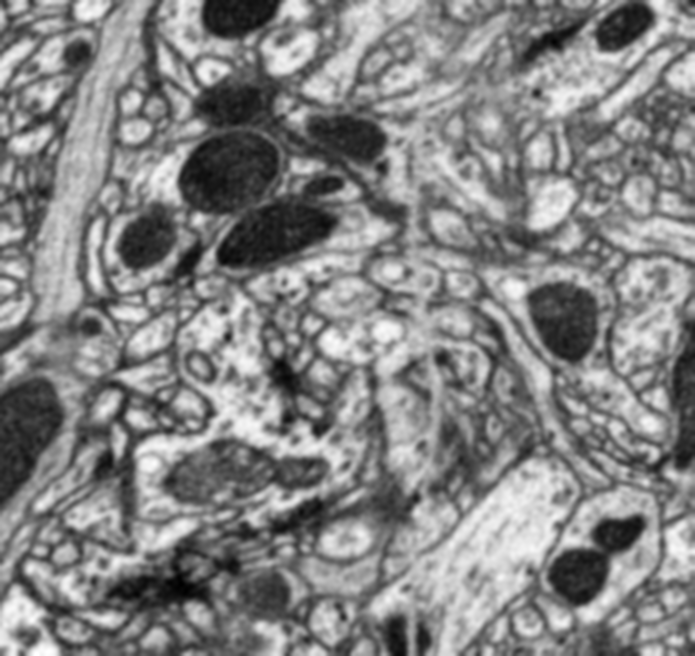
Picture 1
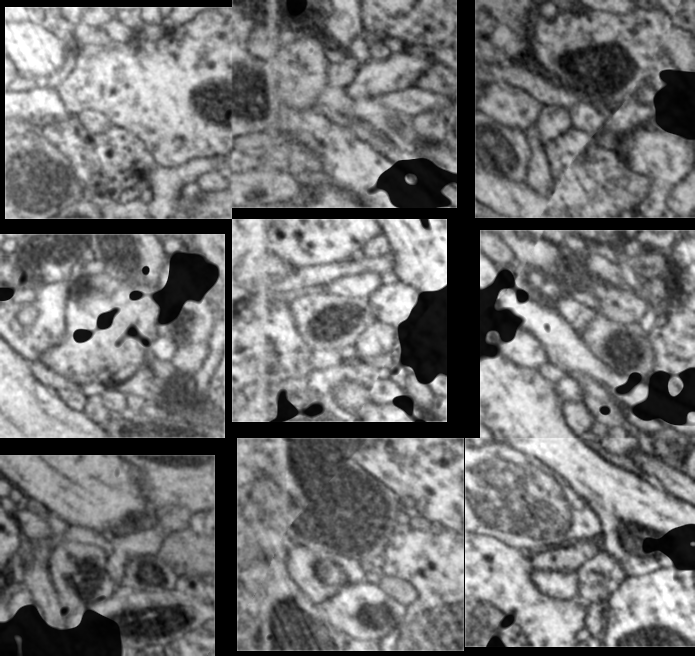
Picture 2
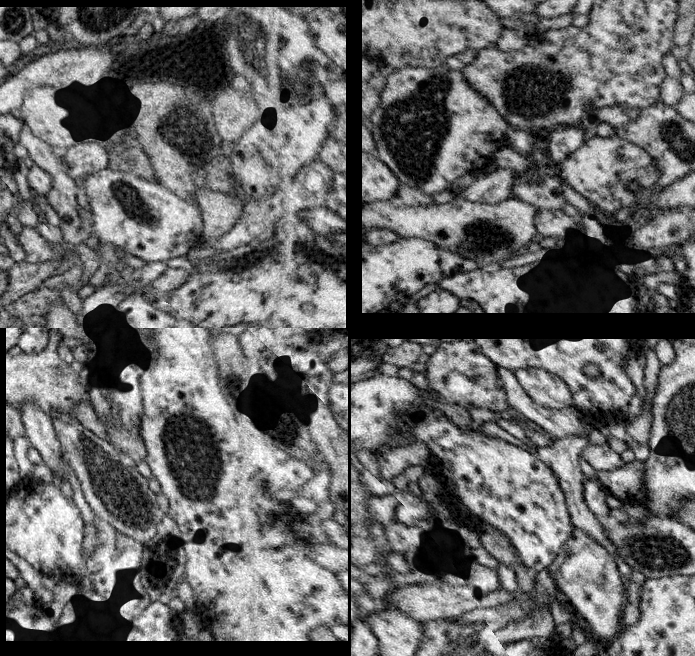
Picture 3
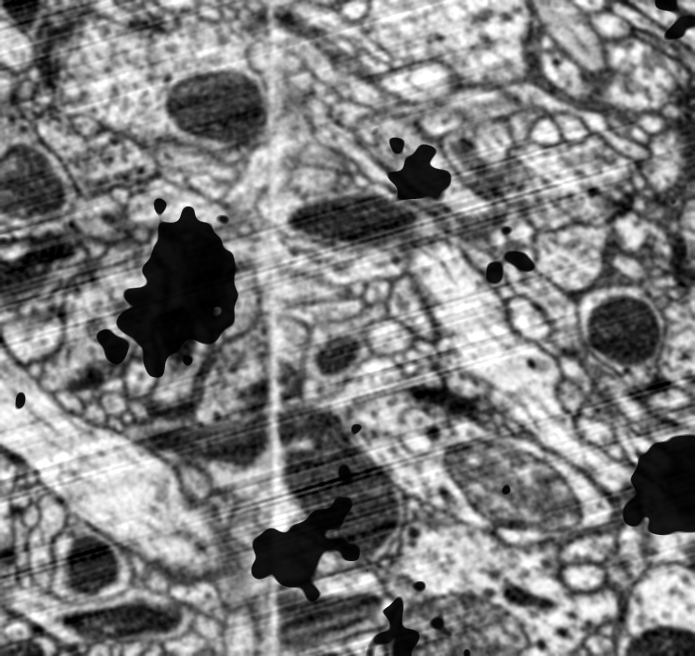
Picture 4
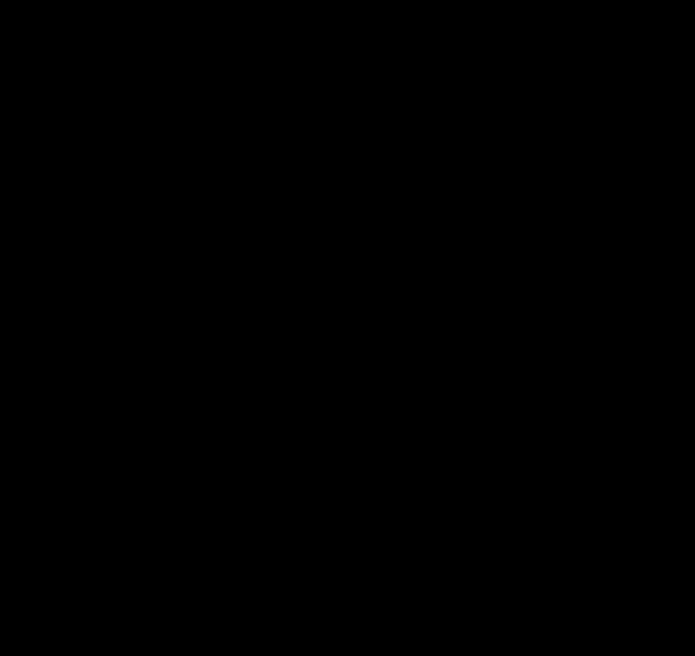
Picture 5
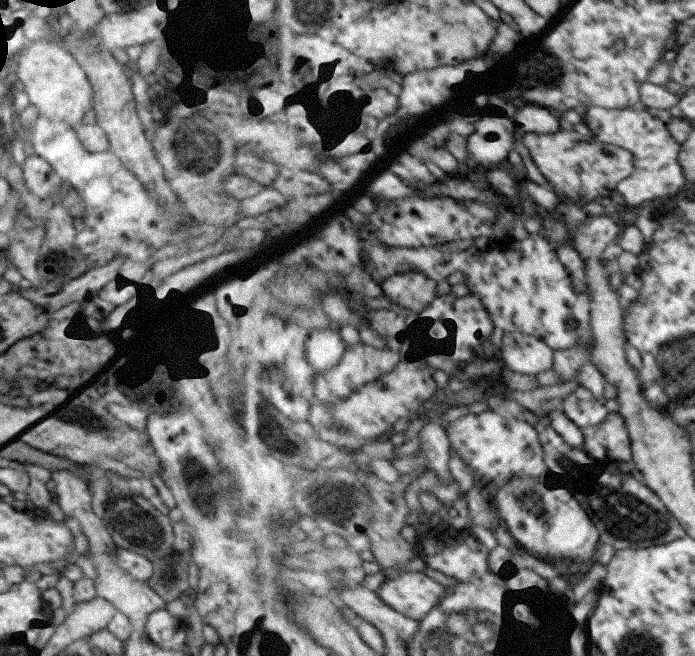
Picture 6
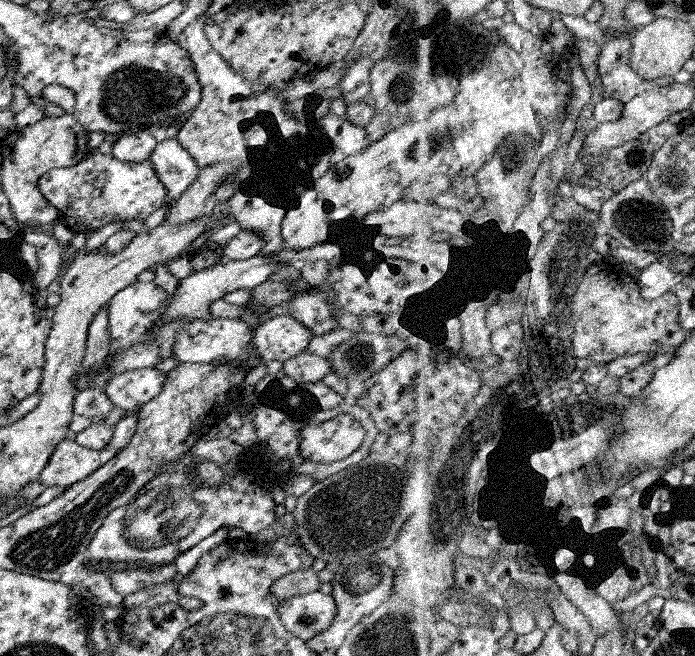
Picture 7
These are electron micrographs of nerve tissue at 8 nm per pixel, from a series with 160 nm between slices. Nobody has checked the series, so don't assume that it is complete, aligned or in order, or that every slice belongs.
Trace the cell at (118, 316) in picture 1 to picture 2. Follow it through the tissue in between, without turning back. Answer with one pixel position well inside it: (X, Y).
(517, 344)

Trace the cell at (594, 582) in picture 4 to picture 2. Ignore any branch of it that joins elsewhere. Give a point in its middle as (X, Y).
(565, 585)

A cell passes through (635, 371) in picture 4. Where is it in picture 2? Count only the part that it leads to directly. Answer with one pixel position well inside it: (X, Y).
(627, 349)

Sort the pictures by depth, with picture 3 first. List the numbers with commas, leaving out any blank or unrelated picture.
3, 6, 7, 2, 4, 1

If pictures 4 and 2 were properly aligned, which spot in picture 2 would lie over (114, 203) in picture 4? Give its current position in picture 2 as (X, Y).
(127, 197)

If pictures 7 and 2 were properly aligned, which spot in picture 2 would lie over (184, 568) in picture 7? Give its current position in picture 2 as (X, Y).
(502, 557)

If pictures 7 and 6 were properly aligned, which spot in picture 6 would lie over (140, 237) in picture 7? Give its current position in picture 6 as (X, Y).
(539, 203)

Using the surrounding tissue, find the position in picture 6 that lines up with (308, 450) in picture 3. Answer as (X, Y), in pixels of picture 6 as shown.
(320, 479)

